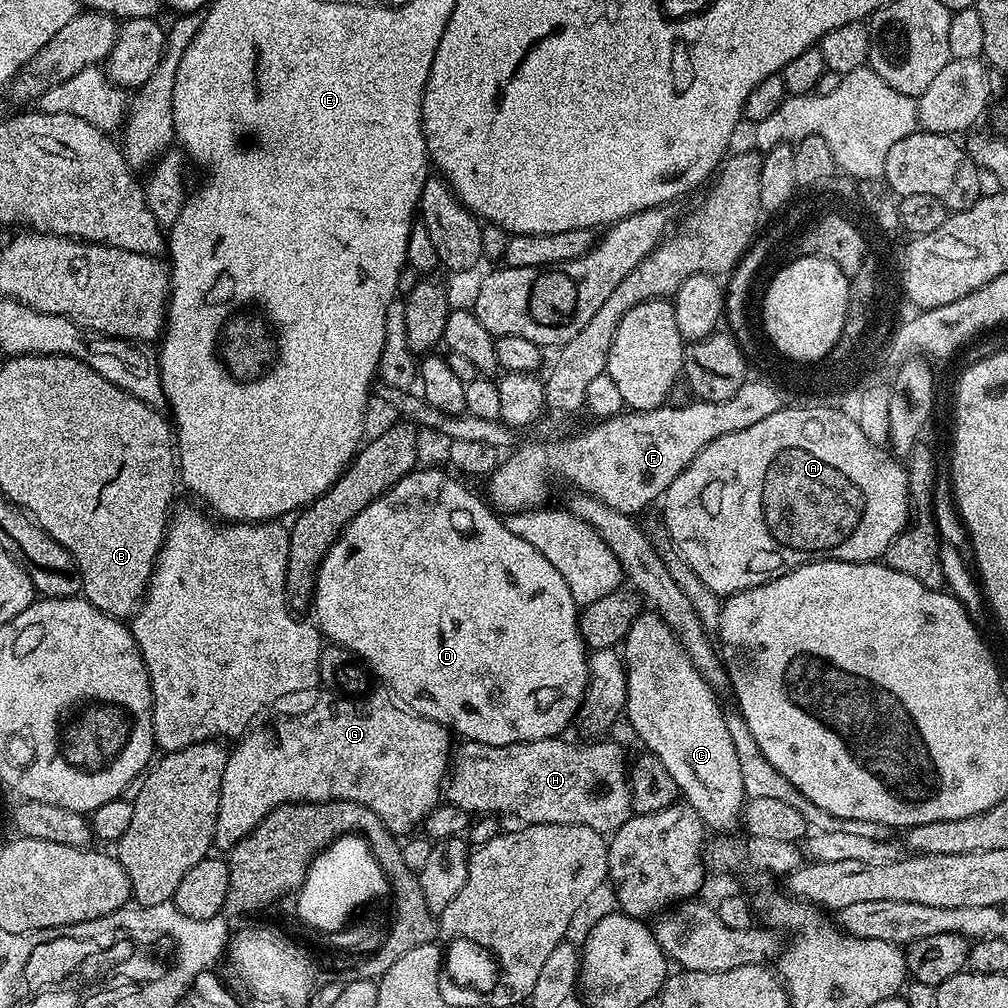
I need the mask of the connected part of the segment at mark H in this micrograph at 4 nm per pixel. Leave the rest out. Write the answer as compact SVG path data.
M559 736L549 740L521 740L506 746L486 746L464 740L461 748L450 756L447 803L471 814L505 812L508 816L517 816L524 824L584 825L600 835L611 835L633 815L626 756L616 743L607 740L594 740L588 746L580 746L564 739Z

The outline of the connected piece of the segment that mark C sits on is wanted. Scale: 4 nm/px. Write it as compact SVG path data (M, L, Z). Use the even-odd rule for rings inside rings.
M644 610L635 622L628 629L628 635L622 641L622 655L624 657L624 670L628 673L628 703L626 705L626 720L632 723L632 728L636 731L636 736L645 744L647 751L651 753L655 759L662 762L662 766L666 766L666 770L670 774L670 778L674 778L676 785L680 787L680 796L694 810L698 810L698 814L702 818L705 829L711 830L716 834L732 834L735 828L739 829L742 824L744 814L744 787L742 786L742 770L738 770L738 754L734 751L734 742L730 738L730 726L726 726L725 709L720 709L717 693L713 692L712 687L704 681L702 674L698 674L698 670L694 666L694 662L690 662L690 658L683 645L680 644L680 637L672 632L670 626L666 624L663 618L655 611Z

